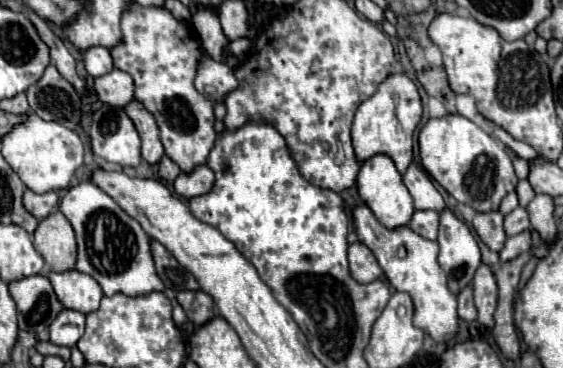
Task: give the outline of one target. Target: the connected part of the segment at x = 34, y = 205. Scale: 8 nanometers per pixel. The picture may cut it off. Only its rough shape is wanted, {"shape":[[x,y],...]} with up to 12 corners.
{"shape":[[28,189],[24,207],[38,221],[48,217],[56,205],[54,191],[38,195]]}

